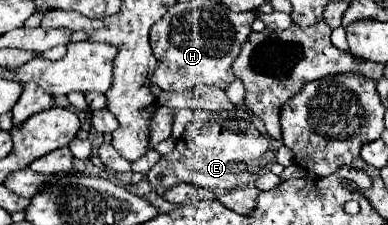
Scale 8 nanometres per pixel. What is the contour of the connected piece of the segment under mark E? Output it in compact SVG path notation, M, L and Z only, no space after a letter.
M235 107L231 111L199 111L177 139L175 149L163 155L157 165L151 167L147 181L155 189L169 189L179 183L195 183L201 189L223 195L233 189L253 187L259 173L273 163L273 157L275 149L271 139L257 129L253 115L247 109Z

